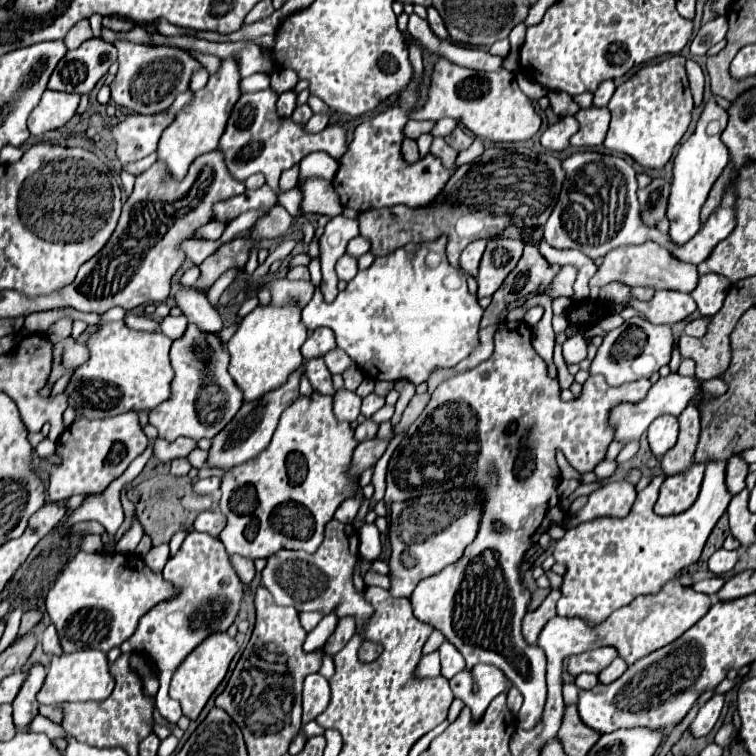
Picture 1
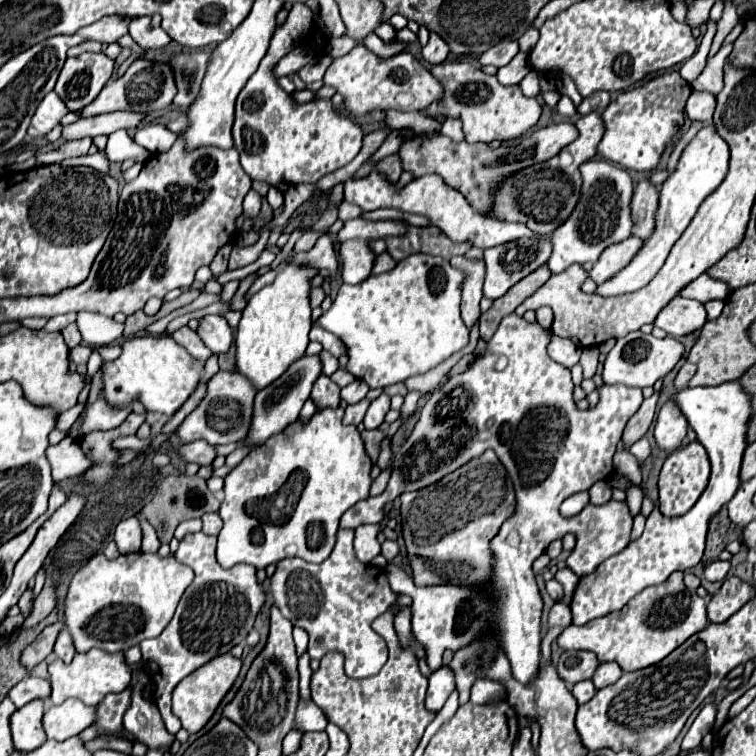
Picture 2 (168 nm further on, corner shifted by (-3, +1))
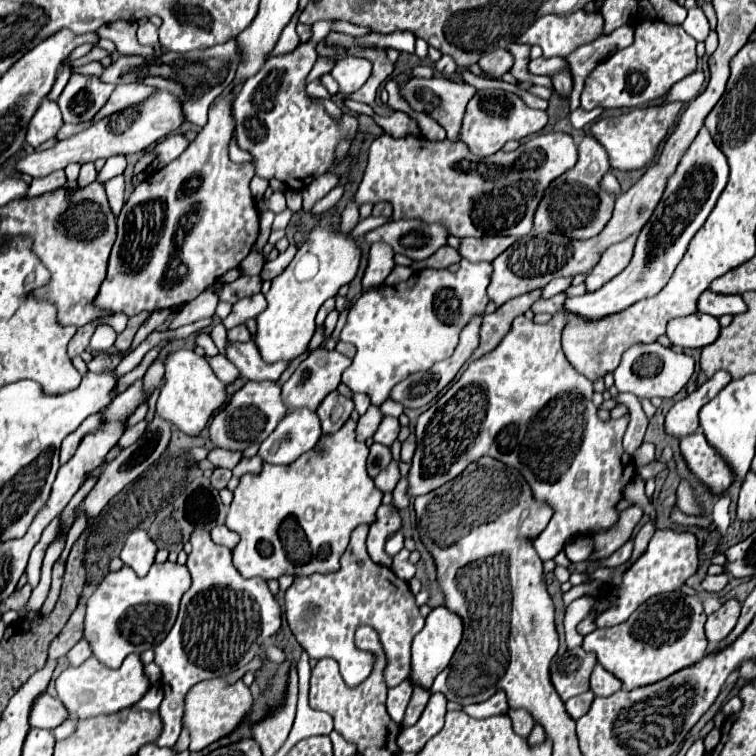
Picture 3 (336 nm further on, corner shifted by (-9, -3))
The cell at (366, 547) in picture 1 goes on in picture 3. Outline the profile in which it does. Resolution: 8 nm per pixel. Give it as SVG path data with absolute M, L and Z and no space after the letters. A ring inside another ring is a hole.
M397 532L389 537L385 543L385 551L390 557L394 557L402 548L404 548L404 536Z

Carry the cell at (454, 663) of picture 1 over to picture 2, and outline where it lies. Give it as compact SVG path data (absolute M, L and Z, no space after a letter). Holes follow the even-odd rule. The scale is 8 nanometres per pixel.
M447 667L437 669L431 677L429 677L429 689L427 689L427 697L425 697L425 709L431 713L439 713L441 707L445 705L447 697L453 693L455 685L453 685L453 673Z

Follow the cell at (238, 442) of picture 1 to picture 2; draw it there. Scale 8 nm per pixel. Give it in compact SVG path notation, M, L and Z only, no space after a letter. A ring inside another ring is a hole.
M305 355L297 361L293 361L293 365L289 365L289 369L285 371L285 377L279 377L277 381L273 381L273 385L267 385L265 389L261 389L255 397L255 413L253 413L253 425L249 431L249 437L245 441L257 441L257 445L261 445L263 441L267 441L269 437L281 433L285 427L289 427L303 403L309 399L311 395L311 387L317 381L317 377L321 375L323 365L319 355Z

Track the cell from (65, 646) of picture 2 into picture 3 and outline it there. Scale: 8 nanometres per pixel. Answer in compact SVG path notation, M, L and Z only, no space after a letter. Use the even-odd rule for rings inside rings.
M81 639L75 647L71 647L71 651L67 653L67 659L69 659L69 665L71 667L79 667L87 657L91 657L91 647L85 639Z

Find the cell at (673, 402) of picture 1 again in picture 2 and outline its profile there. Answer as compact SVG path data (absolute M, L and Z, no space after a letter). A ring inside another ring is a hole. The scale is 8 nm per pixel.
M725 383L719 387L695 387L683 389L673 395L673 401L685 413L691 429L697 433L699 443L707 449L711 459L711 479L699 501L691 507L689 513L681 517L665 517L659 513L659 507L647 517L647 525L643 535L629 543L621 553L603 561L591 575L581 577L573 601L571 613L575 625L585 625L597 617L605 617L613 611L619 611L627 605L631 597L641 593L645 587L661 585L673 571L685 571L695 567L705 549L705 535L713 515L727 505L735 491L739 489L739 469L743 451L747 447L747 425L753 415L751 395L741 387L741 383Z

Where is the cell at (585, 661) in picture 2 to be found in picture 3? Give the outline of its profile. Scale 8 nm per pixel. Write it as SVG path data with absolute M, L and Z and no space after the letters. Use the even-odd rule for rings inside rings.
M581 647L565 651L563 657L551 663L551 681L563 701L589 689L591 669L595 665L597 657L593 653L583 651Z

